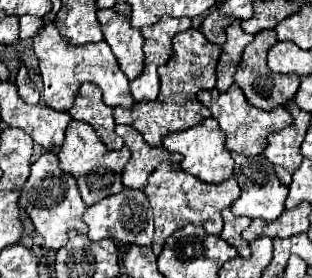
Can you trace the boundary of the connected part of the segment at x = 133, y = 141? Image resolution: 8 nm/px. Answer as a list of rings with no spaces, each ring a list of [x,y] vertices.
[[[116,125],[116,133],[124,139],[124,145],[132,153],[128,165],[124,167],[122,183],[130,189],[144,189],[156,165],[170,159],[172,153],[168,153],[164,147],[150,147],[134,127]]]

